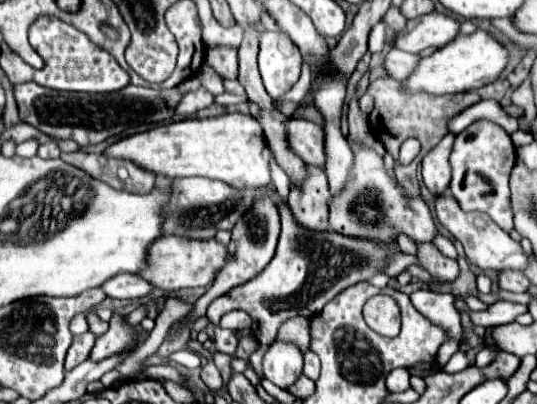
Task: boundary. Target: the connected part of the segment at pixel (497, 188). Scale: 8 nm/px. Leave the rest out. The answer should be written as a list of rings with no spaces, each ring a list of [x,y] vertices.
[[[476,120],[454,140],[454,148],[450,154],[450,166],[452,166],[450,196],[456,198],[456,202],[464,212],[472,210],[484,212],[500,228],[510,232],[514,214],[510,208],[508,178],[516,164],[516,158],[516,150],[504,128],[500,128],[490,120]]]

